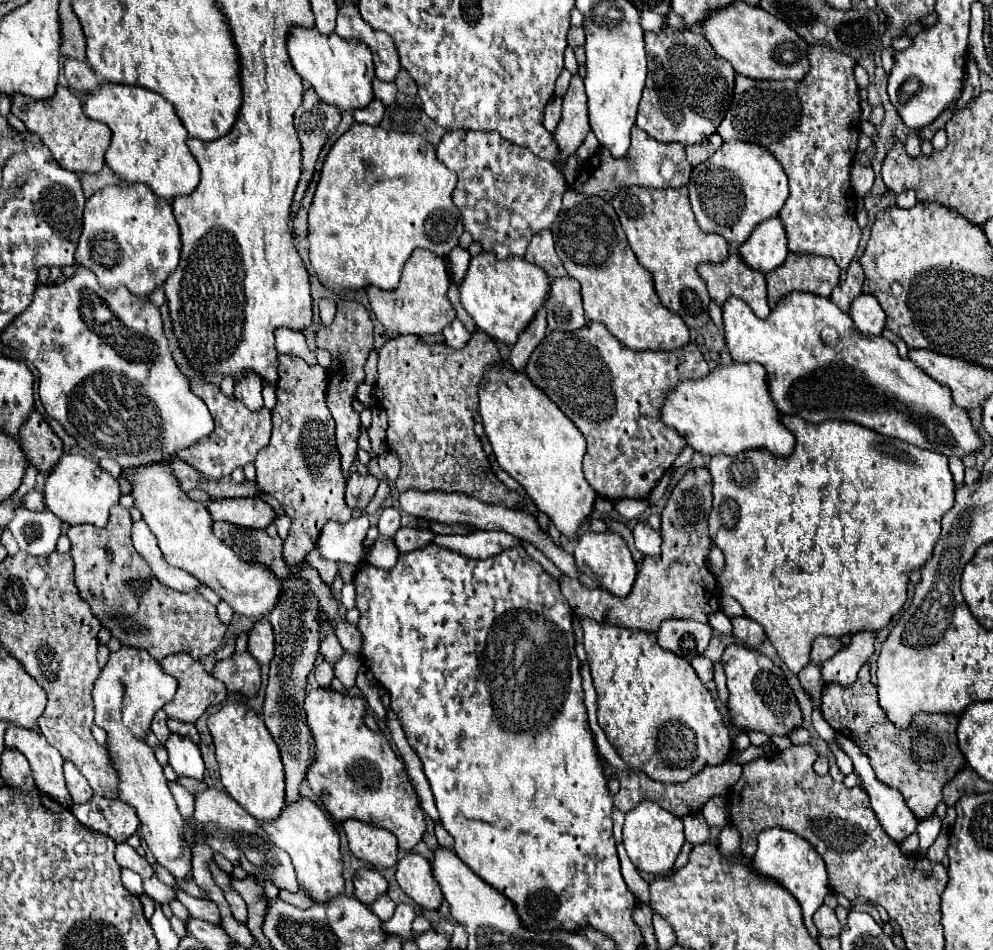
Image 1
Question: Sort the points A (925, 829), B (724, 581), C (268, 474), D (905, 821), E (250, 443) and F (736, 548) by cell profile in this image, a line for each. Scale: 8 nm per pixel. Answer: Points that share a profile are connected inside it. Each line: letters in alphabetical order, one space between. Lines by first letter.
A
B F
C
D
E

